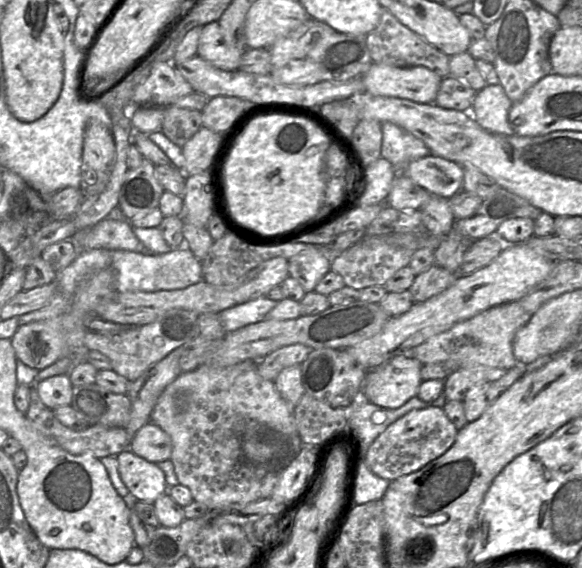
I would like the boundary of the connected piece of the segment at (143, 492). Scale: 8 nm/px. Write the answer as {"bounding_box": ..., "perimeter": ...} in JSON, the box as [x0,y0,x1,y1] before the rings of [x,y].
{"bounding_box":[117,449,168,503],"perimeter":[[[126,449],[117,456],[120,477],[131,494],[131,499],[153,503],[168,492],[164,472],[151,463]]]}

